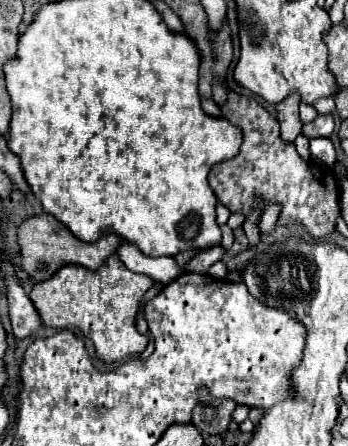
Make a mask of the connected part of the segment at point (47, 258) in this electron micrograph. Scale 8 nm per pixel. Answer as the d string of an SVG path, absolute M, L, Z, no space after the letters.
M42 214L42 216L32 216L20 224L18 242L22 248L22 256L20 256L22 268L36 282L40 282L40 280L52 278L52 274L62 264L80 264L80 266L86 266L88 270L98 270L110 254L118 252L124 240L118 234L108 234L108 236L102 236L98 242L84 242L84 240L78 240L70 230L66 230L66 226L58 222L54 216Z

